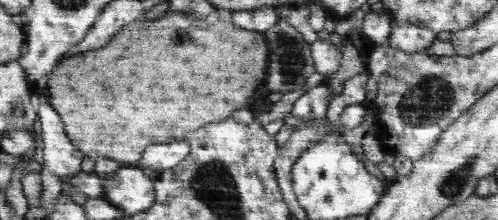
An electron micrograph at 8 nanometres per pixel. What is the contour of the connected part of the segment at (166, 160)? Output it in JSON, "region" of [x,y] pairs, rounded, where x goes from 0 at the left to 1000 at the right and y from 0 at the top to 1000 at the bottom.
{"region":[[[347,645],[323,682],[319,682],[319,655],[307,655],[283,700],[283,727],[271,755],[281,768],[303,764],[317,782],[327,768],[343,768],[359,750],[378,709],[380,686],[376,645]]]}

